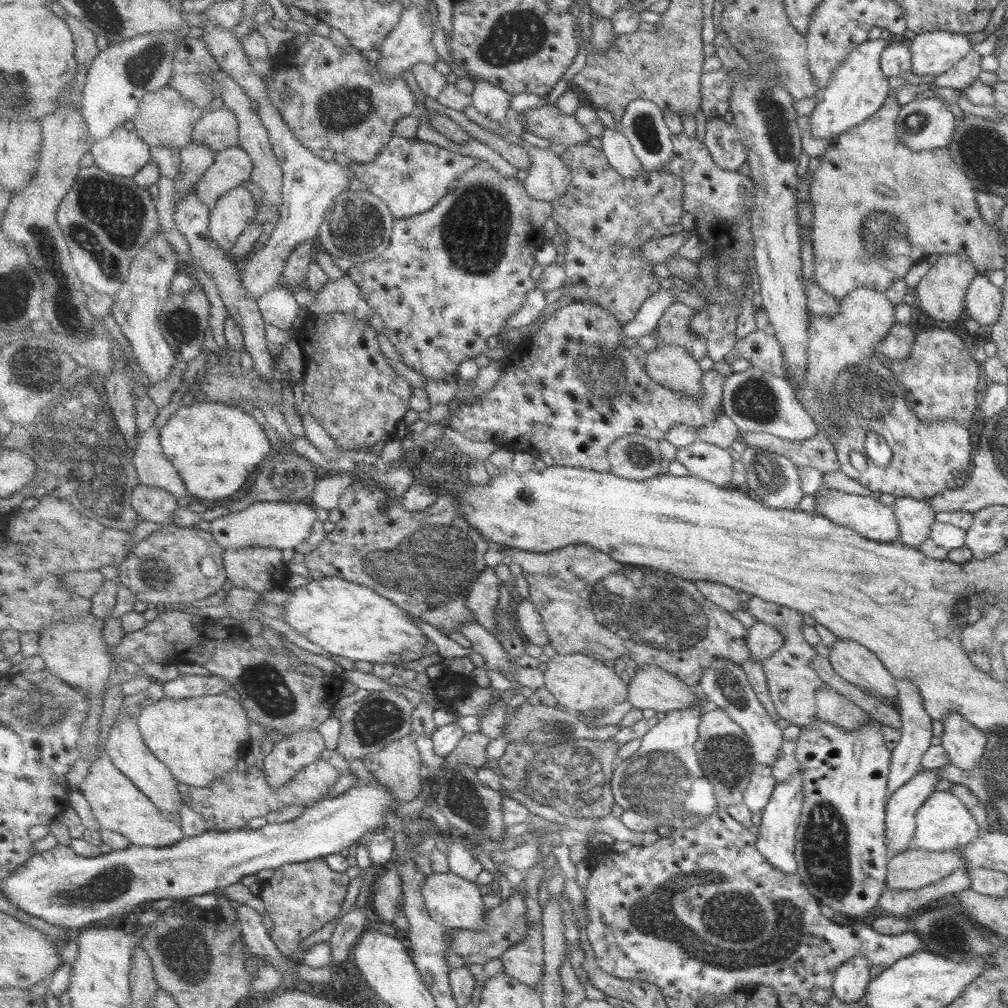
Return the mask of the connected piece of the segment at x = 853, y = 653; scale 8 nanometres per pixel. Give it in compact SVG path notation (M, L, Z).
M838 639L829 649L829 662L832 669L840 678L846 679L848 682L854 684L854 686L864 690L864 692L868 692L868 694L878 693L879 696L882 695L889 698L894 705L892 708L897 711L899 710L897 702L898 689L895 685L896 680L873 652L870 652L870 650L862 646L859 642L844 639Z

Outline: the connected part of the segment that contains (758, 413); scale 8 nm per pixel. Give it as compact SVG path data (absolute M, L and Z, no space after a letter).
M750 367L743 372L732 373L725 381L723 389L722 414L734 421L739 430L744 432L767 432L780 438L791 441L804 440L813 437L819 432L814 419L808 411L800 404L795 388L788 378L779 377L775 374L764 372L758 367Z

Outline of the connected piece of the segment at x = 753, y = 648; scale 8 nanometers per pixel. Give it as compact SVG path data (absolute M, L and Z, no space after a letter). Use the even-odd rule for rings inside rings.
M756 621L747 637L750 661L762 664L785 645L785 636L768 623Z

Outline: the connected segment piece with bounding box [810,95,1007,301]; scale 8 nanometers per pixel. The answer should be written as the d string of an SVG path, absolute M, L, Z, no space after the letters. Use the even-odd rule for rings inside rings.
M894 96L886 97L884 105L871 118L860 126L840 134L834 138L826 152L819 157L820 165L814 170L812 181L810 181L810 200L813 202L813 221L811 224L811 239L813 242L813 255L815 262L814 276L817 283L828 294L831 294L839 301L842 300L851 290L860 287L870 287L872 290L884 293L885 290L897 280L904 279L906 272L911 265L917 263L931 254L963 254L968 255L969 261L974 263L978 274L990 273L993 270L1004 268L1006 257L1005 250L1007 248L1004 243L1000 243L1000 227L998 224L989 224L984 222L981 217L978 203L976 202L976 191L972 188L972 183L966 177L966 173L952 160L947 147L934 148L930 150L910 150L905 144L899 142L896 133L896 120L902 110L897 98Z

